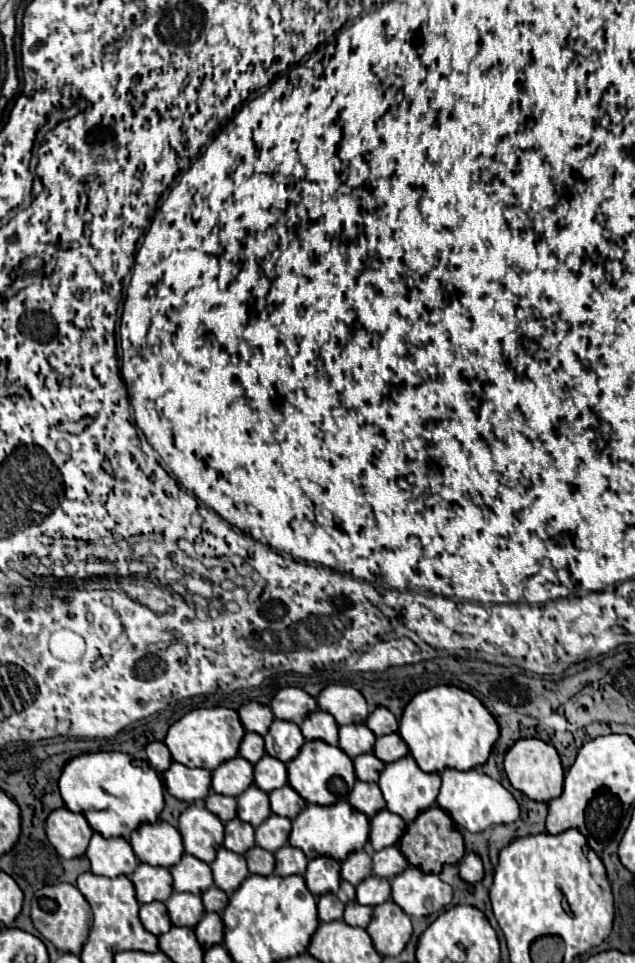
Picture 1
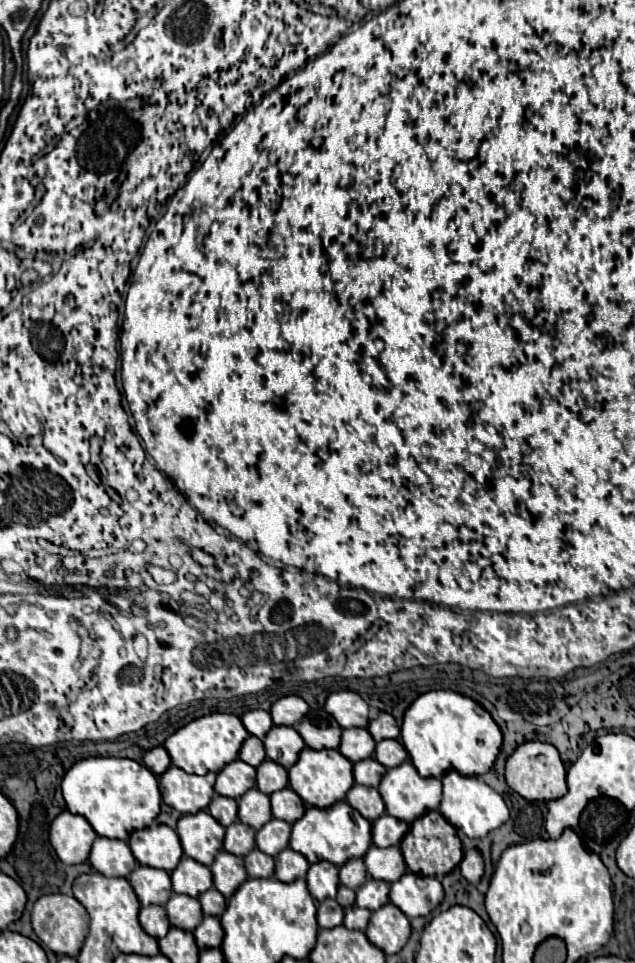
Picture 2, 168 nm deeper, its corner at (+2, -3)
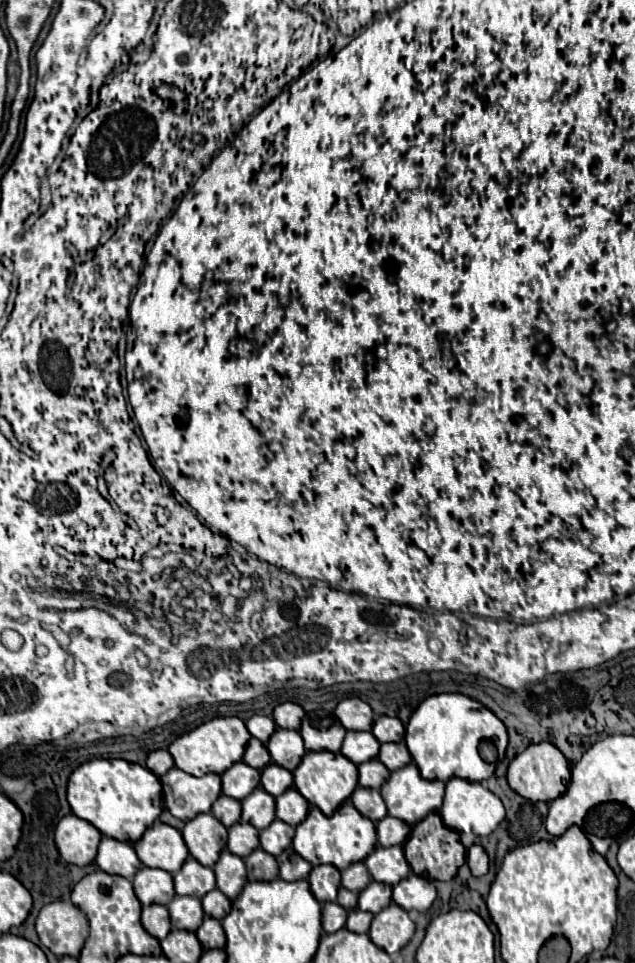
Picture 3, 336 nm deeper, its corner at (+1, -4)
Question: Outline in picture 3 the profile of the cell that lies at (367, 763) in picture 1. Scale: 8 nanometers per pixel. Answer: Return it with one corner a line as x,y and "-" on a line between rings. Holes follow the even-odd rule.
370,759
362,765
358,765
358,783
362,787
370,787
370,789
380,789
382,783
390,777
390,771
378,761
378,759

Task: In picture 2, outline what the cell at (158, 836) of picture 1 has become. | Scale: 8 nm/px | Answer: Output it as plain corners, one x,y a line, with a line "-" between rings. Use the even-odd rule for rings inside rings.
165,824
147,826
143,830
133,832
129,838
129,848
133,850
139,864
161,868
167,872
171,872
183,856
177,832

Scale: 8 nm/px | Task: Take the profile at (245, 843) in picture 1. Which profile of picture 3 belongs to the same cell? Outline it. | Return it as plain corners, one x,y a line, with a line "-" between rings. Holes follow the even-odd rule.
236,823
228,829
228,851
238,857
248,857
258,847
258,829
250,823

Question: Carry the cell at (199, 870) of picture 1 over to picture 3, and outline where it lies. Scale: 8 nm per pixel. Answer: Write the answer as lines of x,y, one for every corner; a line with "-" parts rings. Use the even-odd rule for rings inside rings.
188,857
182,869
174,875
174,887
178,895
202,897
216,887
214,871
210,867
200,865
194,857

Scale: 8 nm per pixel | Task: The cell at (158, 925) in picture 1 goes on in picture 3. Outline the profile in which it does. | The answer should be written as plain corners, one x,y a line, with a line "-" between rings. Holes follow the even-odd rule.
150,905
150,907
142,907
142,925
144,929
156,937
156,939
164,939
172,925
170,925
170,915
168,909
164,905

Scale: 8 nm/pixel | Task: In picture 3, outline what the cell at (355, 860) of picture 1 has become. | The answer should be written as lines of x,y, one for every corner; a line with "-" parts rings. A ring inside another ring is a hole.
354,863
346,871
342,871
342,887
348,891
360,893
370,883
370,873
366,871
364,863

